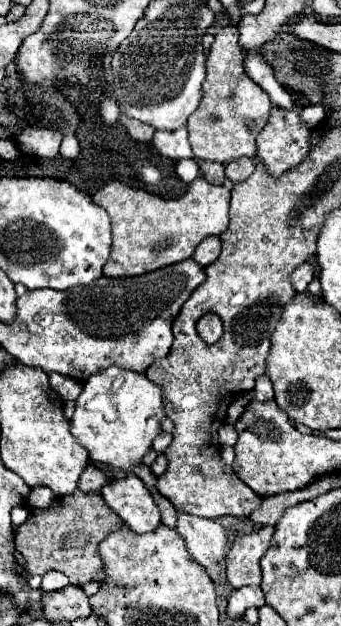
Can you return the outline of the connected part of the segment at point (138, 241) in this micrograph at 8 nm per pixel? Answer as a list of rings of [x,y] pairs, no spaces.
[[[202,177],[190,183],[187,193],[179,199],[165,199],[152,195],[142,189],[132,189],[120,181],[106,183],[92,195],[92,201],[106,209],[112,221],[112,253],[104,265],[106,277],[134,277],[144,275],[156,269],[162,269],[170,263],[190,259],[198,247],[198,243],[210,235],[222,235],[228,229],[228,207],[230,207],[230,191],[224,185],[210,185]]]

